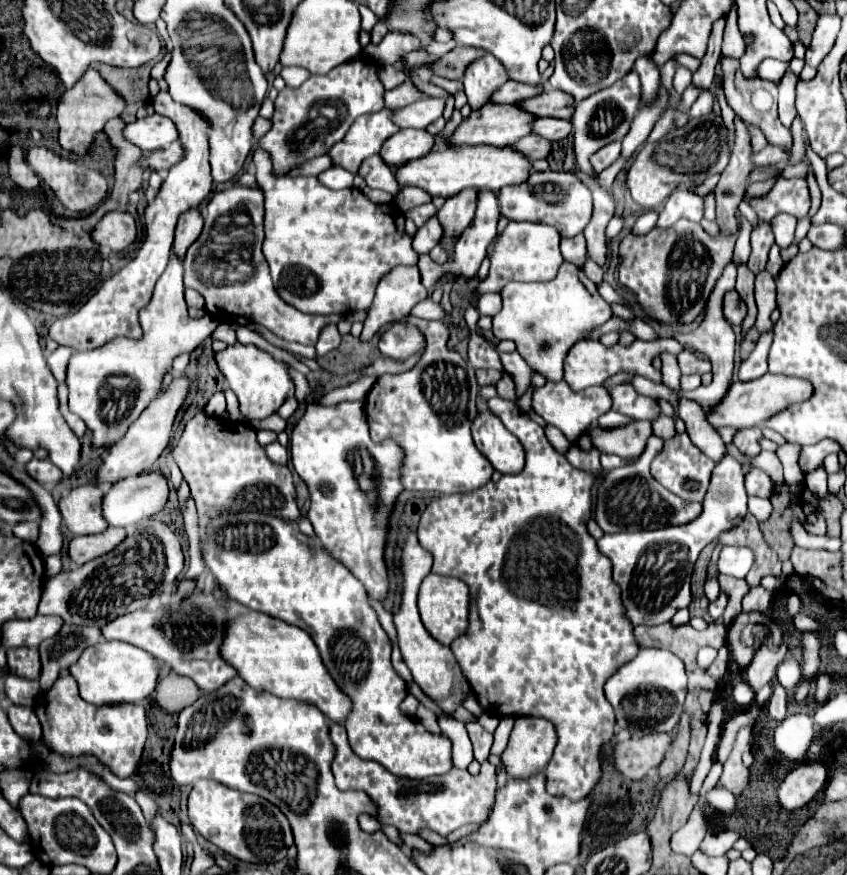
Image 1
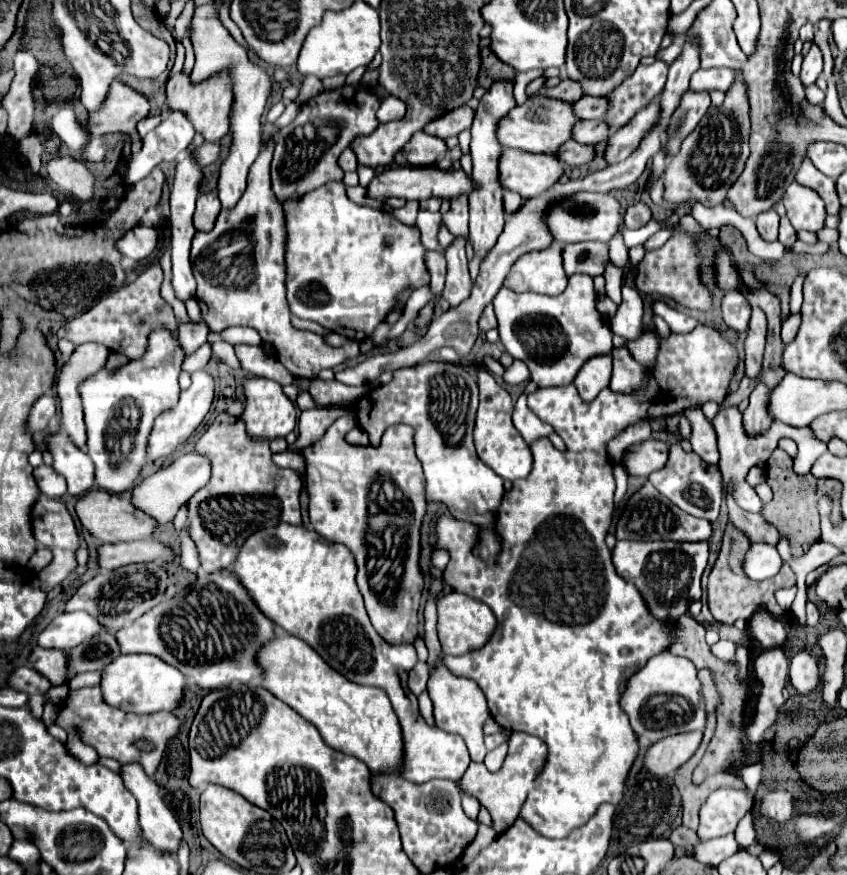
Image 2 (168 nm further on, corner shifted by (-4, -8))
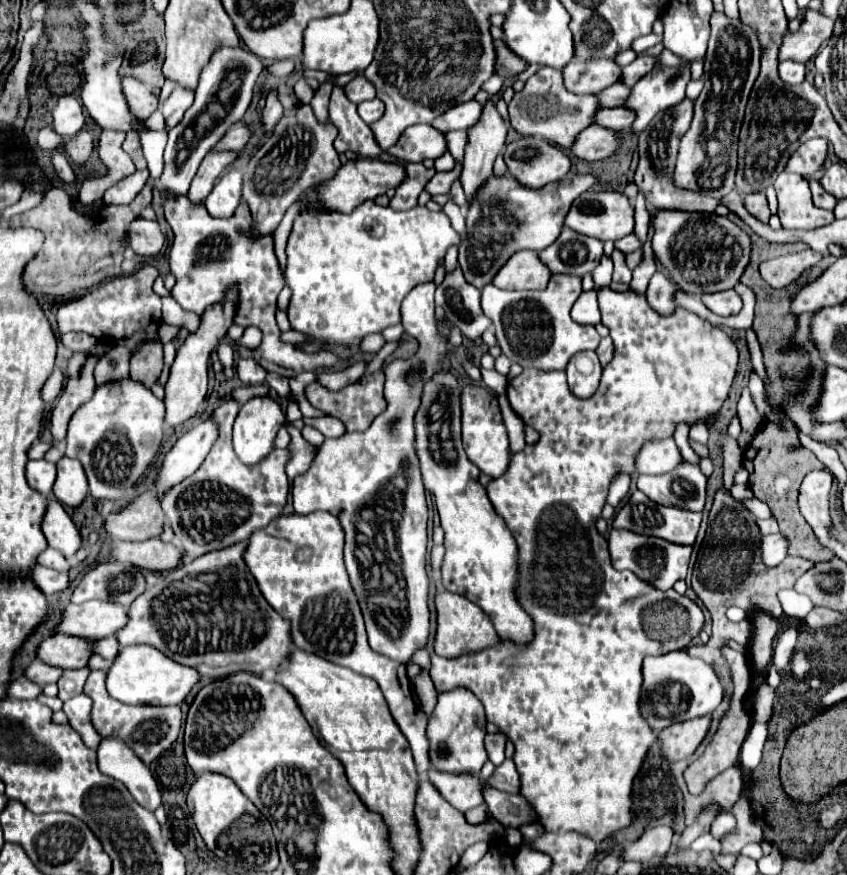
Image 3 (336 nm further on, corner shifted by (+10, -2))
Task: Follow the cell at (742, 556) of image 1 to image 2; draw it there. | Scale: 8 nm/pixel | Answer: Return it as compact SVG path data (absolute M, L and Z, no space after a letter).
M752 543L742 561L742 569L752 581L764 581L774 577L780 571L780 565L782 557L778 555L776 547L766 543Z

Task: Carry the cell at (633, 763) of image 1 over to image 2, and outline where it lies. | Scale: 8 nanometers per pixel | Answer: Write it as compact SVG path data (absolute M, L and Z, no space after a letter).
M702 731L680 733L660 739L658 743L646 749L644 769L652 775L666 775L676 771L692 757L692 753L700 745L700 739L702 739Z

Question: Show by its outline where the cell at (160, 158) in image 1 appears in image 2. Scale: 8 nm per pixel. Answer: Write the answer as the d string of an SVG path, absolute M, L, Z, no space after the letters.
M200 143L196 149L194 149L194 161L198 165L212 165L216 159L218 159L218 153L220 153L220 143Z

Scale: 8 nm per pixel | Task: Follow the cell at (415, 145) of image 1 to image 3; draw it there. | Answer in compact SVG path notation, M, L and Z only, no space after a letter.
M412 125L408 127L398 143L388 149L390 155L402 161L424 161L424 159L438 159L446 153L446 137L442 131L434 129L432 125Z

